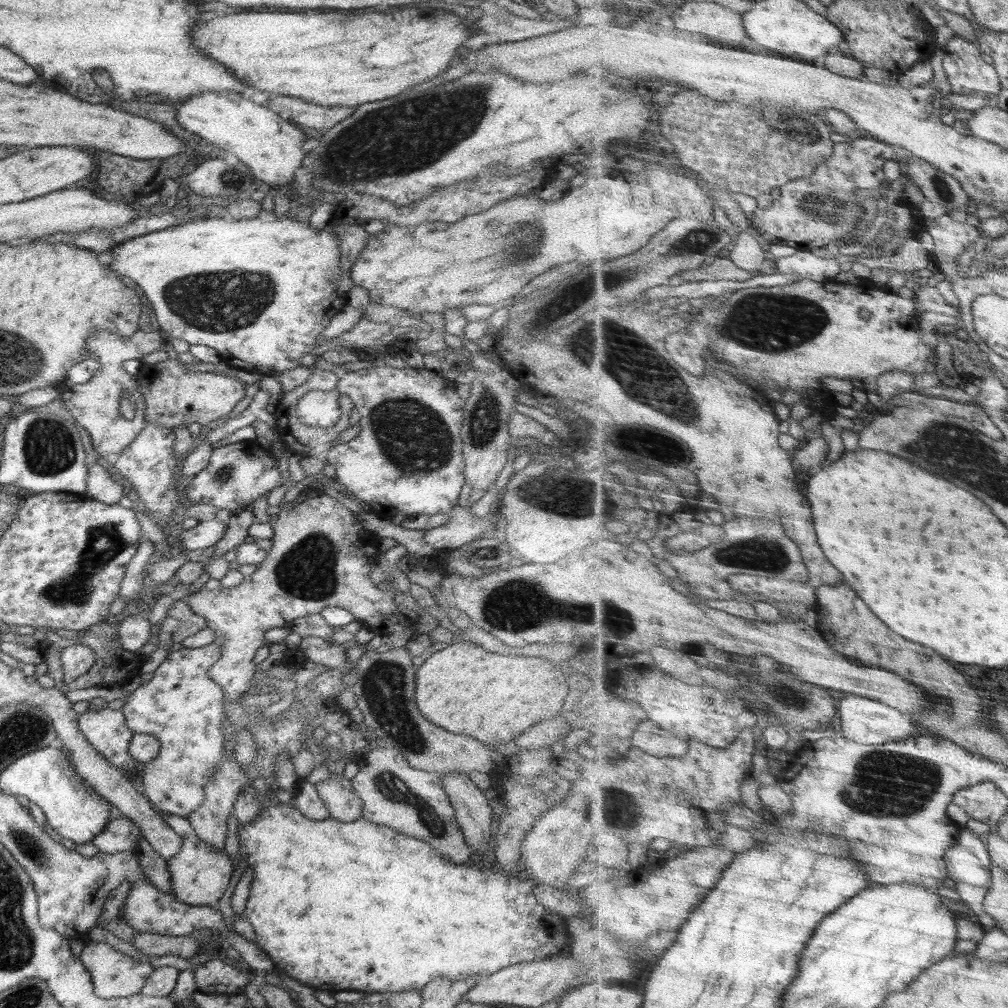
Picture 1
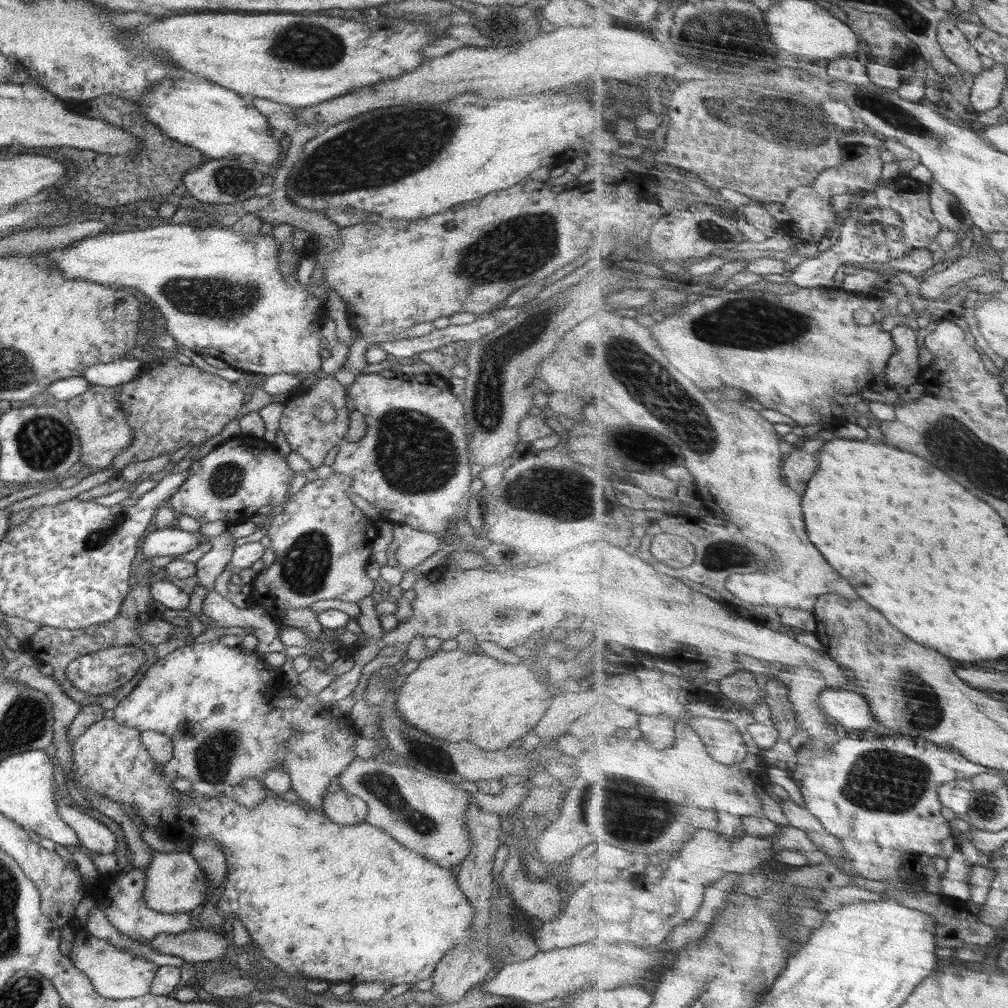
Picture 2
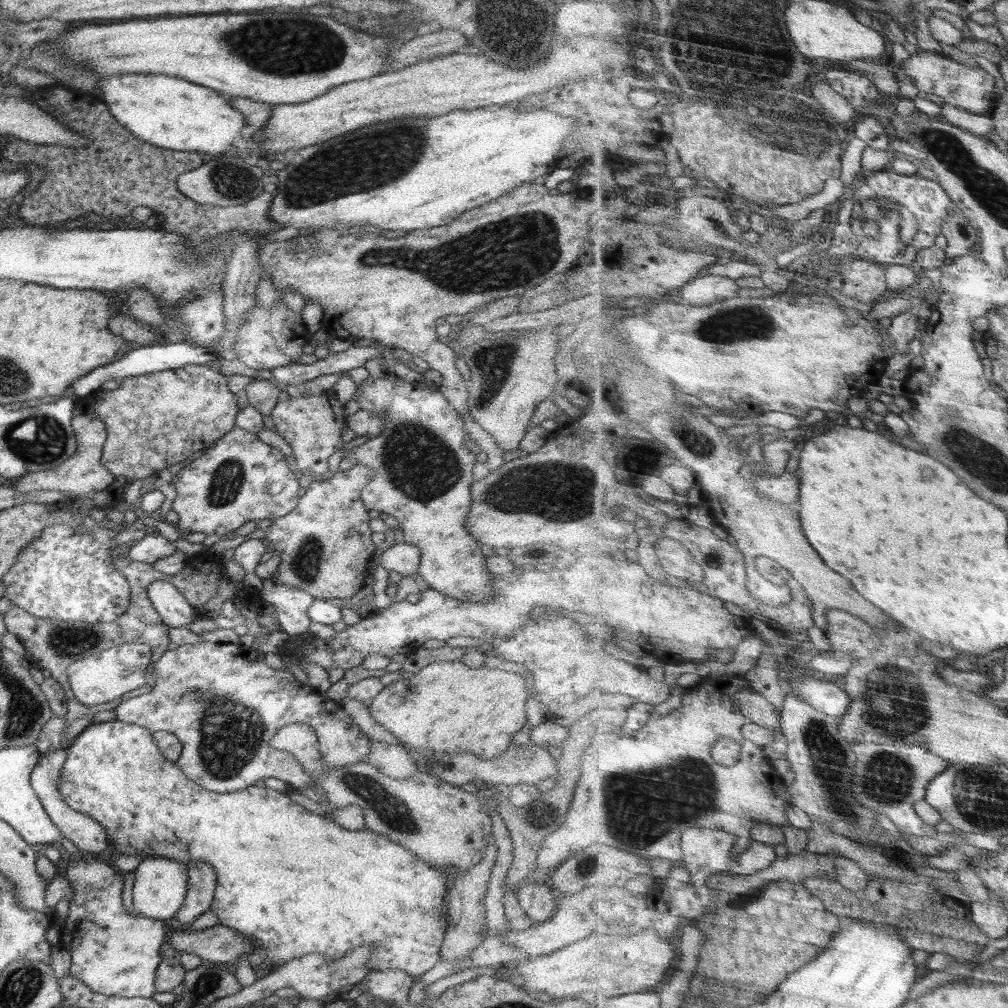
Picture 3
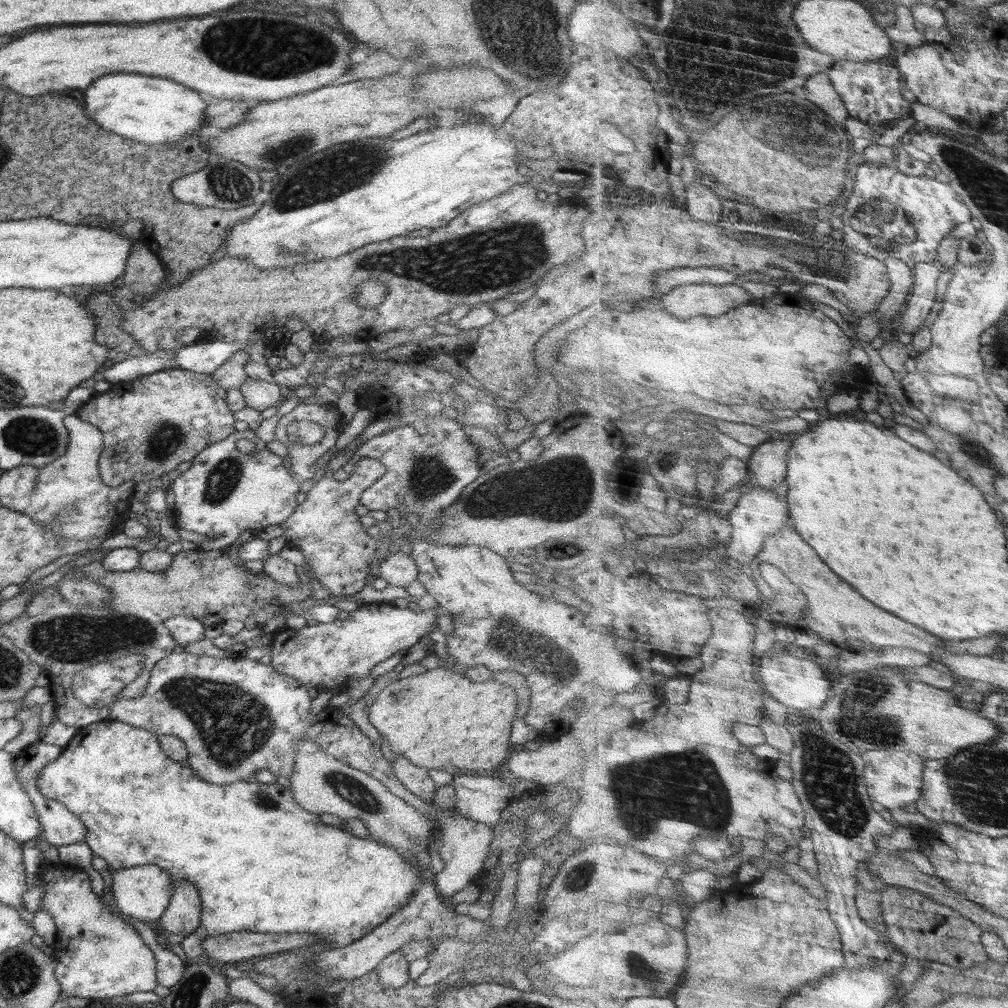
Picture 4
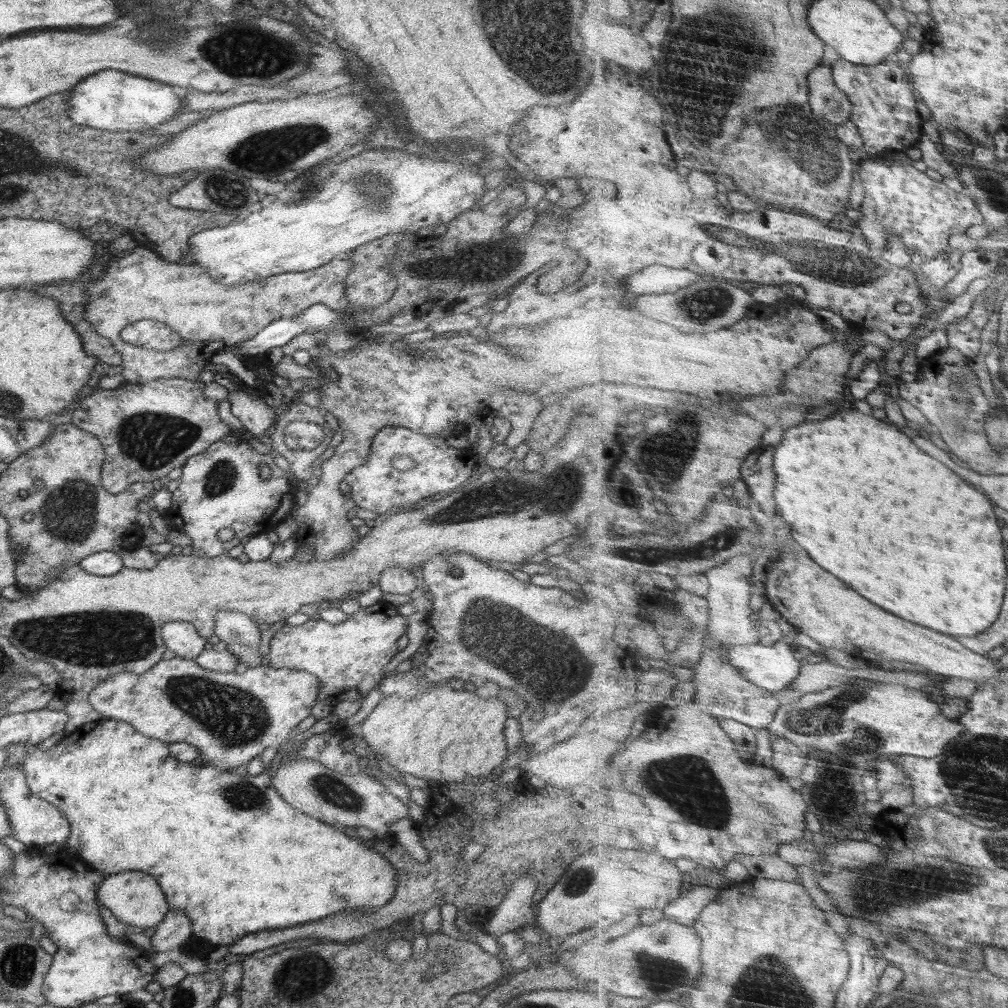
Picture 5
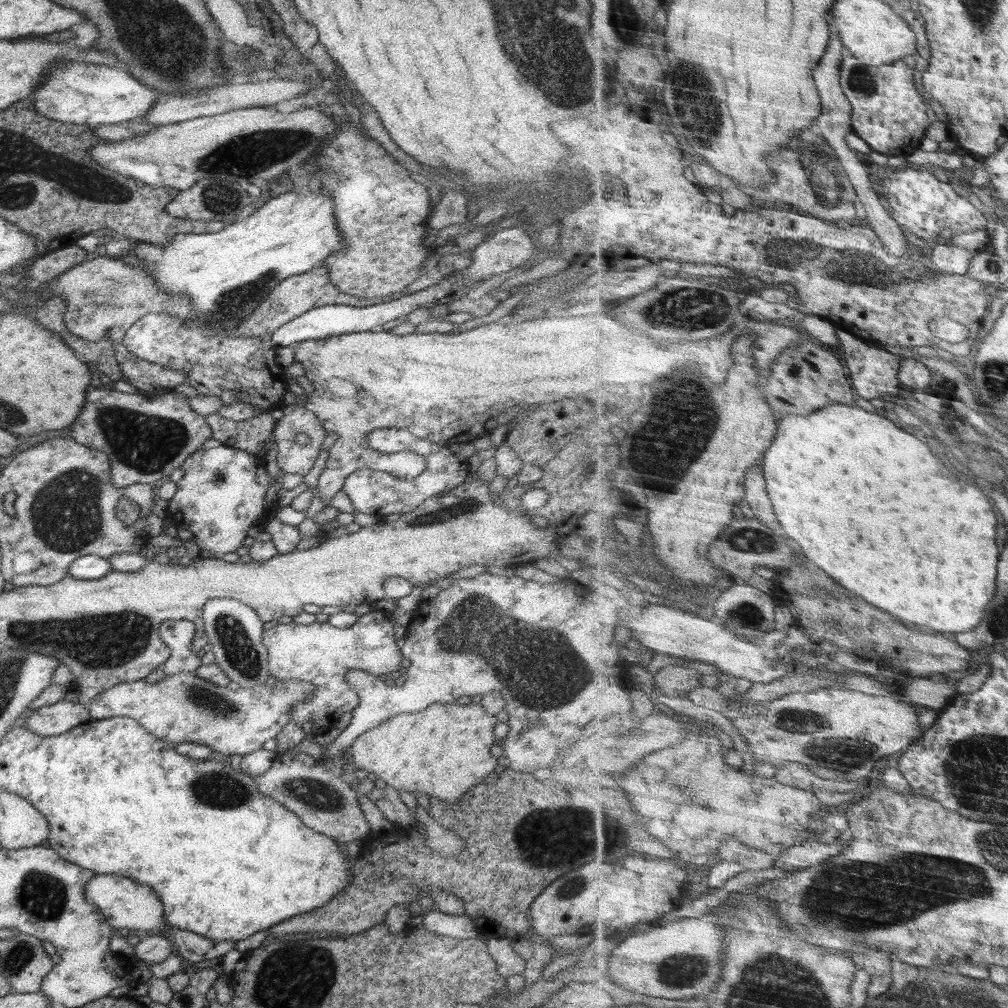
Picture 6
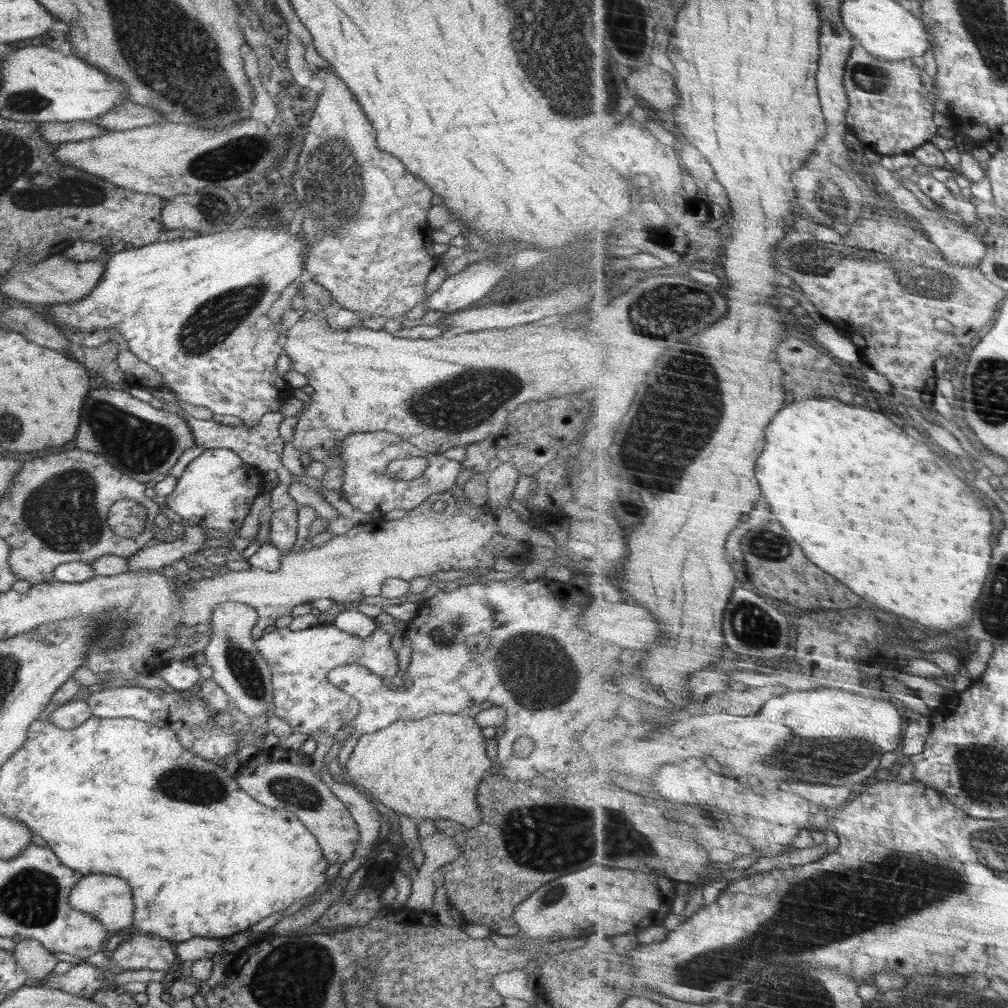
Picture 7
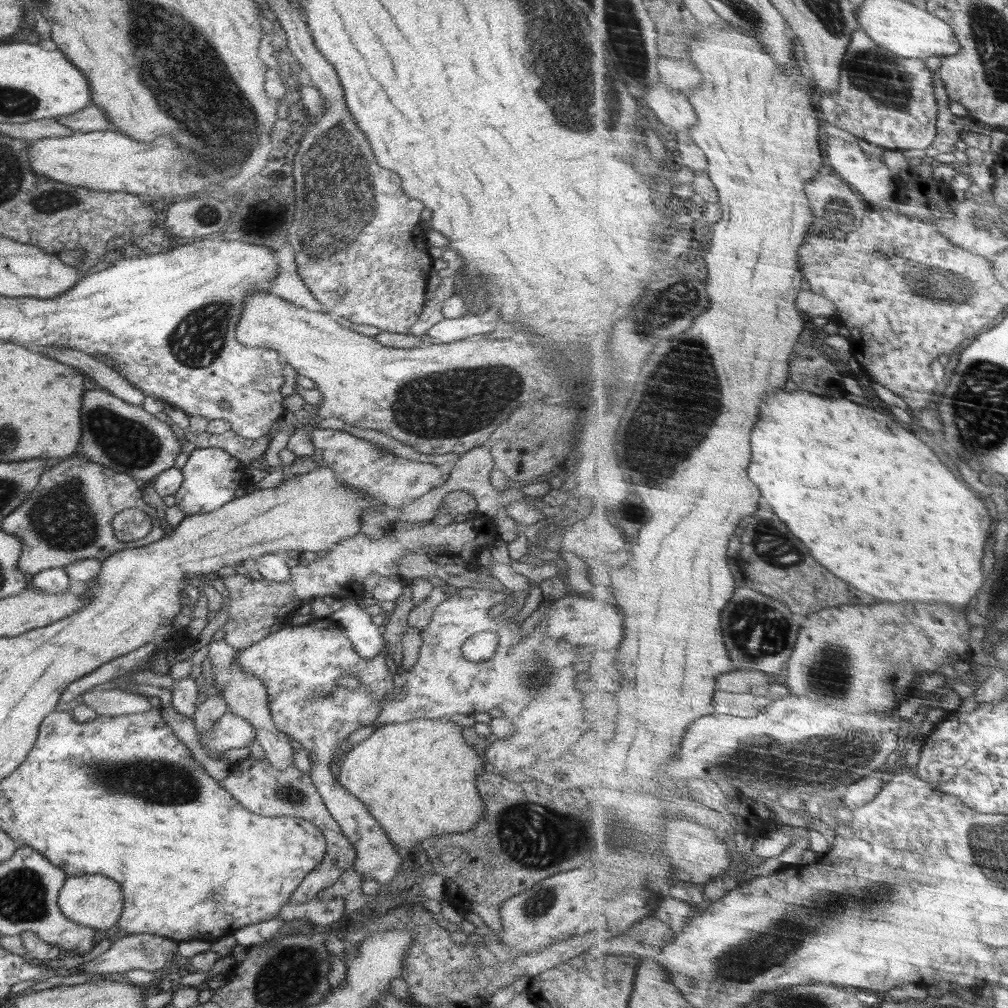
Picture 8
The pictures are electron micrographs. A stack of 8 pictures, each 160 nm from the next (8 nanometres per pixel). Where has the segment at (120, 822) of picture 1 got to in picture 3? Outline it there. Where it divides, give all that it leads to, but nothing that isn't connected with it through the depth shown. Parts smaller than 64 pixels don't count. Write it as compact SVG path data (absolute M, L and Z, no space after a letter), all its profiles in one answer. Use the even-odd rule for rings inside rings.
M58 748L58 750L52 750L41 756L36 764L36 768L32 770L30 774L30 785L36 793L36 797L42 803L44 811L52 820L52 823L60 829L60 833L64 838L67 838L70 843L74 843L80 850L86 850L86 852L99 853L102 850L108 848L109 842L107 839L106 829L102 827L96 820L78 812L74 811L74 808L70 808L68 804L62 799L60 795L60 776L62 776L63 766L67 760L67 752L64 748Z

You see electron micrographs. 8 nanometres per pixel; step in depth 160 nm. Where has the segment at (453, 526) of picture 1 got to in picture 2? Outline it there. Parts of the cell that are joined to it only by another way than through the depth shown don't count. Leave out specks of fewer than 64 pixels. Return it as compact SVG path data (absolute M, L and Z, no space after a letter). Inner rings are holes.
M403 523L393 524L392 536L398 546L396 551L390 554L396 557L403 570L411 570L418 564L422 564L448 544L447 540L443 540L435 532L424 532Z

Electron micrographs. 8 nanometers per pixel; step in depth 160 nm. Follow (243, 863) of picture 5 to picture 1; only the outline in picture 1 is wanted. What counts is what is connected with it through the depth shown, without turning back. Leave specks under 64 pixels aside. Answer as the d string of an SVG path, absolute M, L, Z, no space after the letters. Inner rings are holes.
M109 707L98 711L85 710L79 713L77 723L94 751L118 771L132 772L133 765L134 769L141 770L140 764L128 754L133 732L126 726L122 711ZM295 802L293 803L278 803L269 807L262 807L262 811L253 819L250 824L246 824L246 826L238 827L238 838L239 838L239 853L243 856L247 856L246 862L247 866L250 866L252 870L254 870L254 882L252 882L252 886L250 886L250 894L245 904L245 909L243 912L244 918L250 922L253 926L256 938L255 942L268 953L270 960L274 962L277 966L276 970L280 970L282 973L286 973L288 976L299 980L301 983L312 987L313 989L318 989L323 992L328 992L331 995L336 994L341 990L349 990L349 991L358 991L366 994L370 993L383 993L383 992L404 992L407 990L420 991L424 988L431 980L434 980L438 977L444 977L448 980L464 980L468 977L473 978L483 978L485 976L491 975L493 972L500 970L501 968L506 968L511 964L518 964L523 962L530 962L535 960L548 960L548 956L560 956L560 954L568 954L570 952L570 946L568 946L568 926L564 926L566 922L558 916L558 914L550 914L550 912L546 912L546 908L542 906L542 904L538 904L536 900L534 900L534 882L528 882L527 880L519 880L516 878L515 873L508 873L507 871L503 871L501 869L490 868L487 870L481 870L480 865L465 865L463 864L454 864L450 862L448 859L445 859L441 856L441 854L430 846L427 842L423 840L416 840L416 838L408 838L405 834L398 833L394 831L394 829L389 828L385 825L375 824L369 822L368 820L364 820L362 818L358 820L354 820L352 822L343 822L335 820L334 818L329 817L325 820L309 820L306 816L302 816L300 812L296 810Z

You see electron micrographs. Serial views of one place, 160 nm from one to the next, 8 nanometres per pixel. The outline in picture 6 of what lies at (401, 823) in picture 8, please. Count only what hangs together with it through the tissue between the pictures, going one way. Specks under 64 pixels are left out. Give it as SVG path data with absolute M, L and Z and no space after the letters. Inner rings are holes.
M430 704L422 712L402 713L391 716L380 726L368 730L354 740L350 753L353 765L360 771L370 773L373 778L382 779L386 785L397 791L409 793L426 793L429 797L445 800L449 804L456 804L468 789L481 784L494 771L498 764L498 741L494 737L493 728L498 724L496 715L482 710L483 706L444 706L444 704Z

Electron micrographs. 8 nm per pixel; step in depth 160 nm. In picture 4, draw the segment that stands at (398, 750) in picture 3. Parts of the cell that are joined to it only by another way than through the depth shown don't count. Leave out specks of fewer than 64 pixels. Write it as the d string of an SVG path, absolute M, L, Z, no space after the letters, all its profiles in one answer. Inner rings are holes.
M394 754L395 761L390 762L394 776L402 782L402 786L416 797L426 801L435 797L436 785L429 776L428 770L410 763L402 754Z

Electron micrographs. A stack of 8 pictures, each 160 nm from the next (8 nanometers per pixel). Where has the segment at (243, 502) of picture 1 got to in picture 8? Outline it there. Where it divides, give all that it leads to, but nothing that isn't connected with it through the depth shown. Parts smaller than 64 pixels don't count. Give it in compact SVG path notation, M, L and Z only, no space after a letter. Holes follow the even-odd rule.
M198 448L190 452L188 460L181 468L184 480L174 494L176 506L184 509L186 515L195 515L215 511L223 507L227 502L233 501L242 493L252 492L253 483L249 483L245 471L248 466L242 464L228 452L221 448Z

